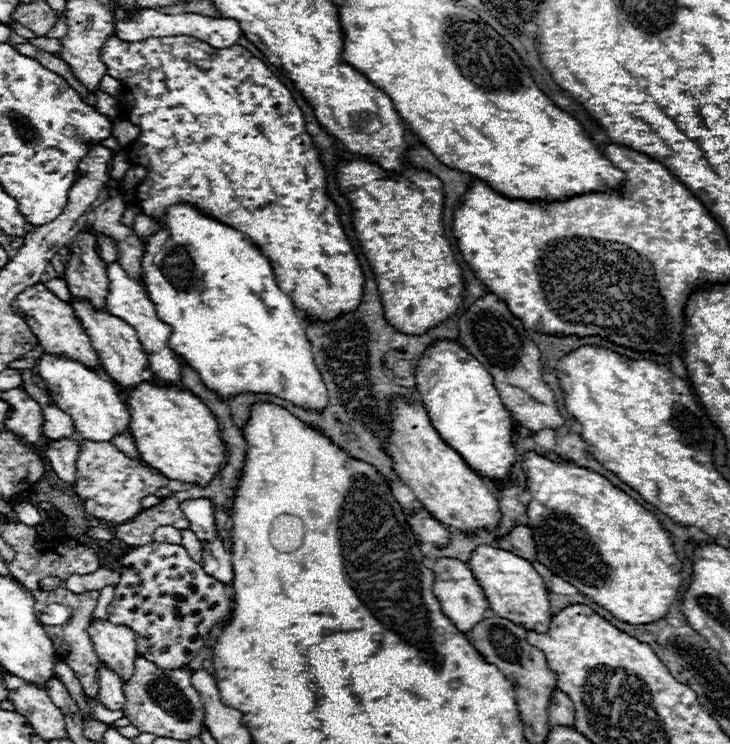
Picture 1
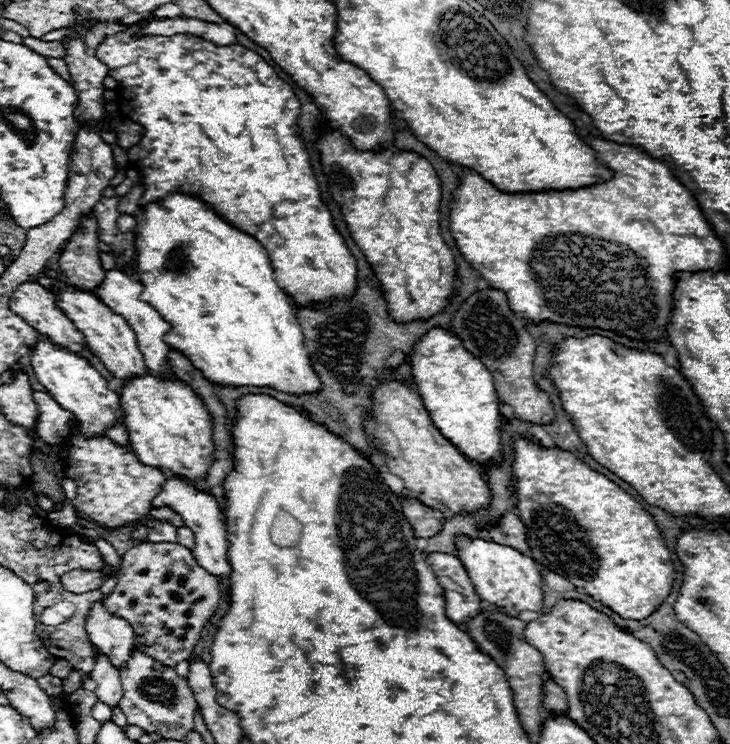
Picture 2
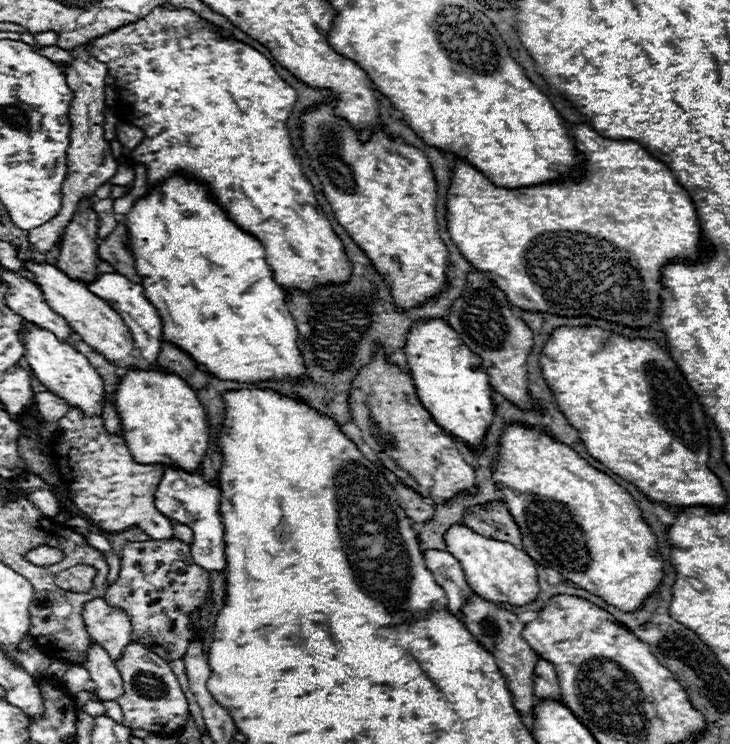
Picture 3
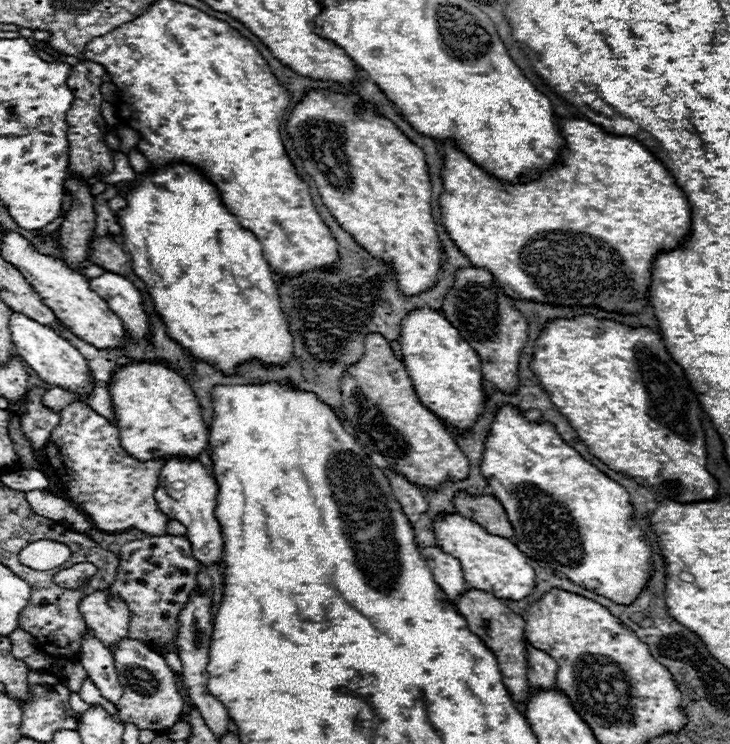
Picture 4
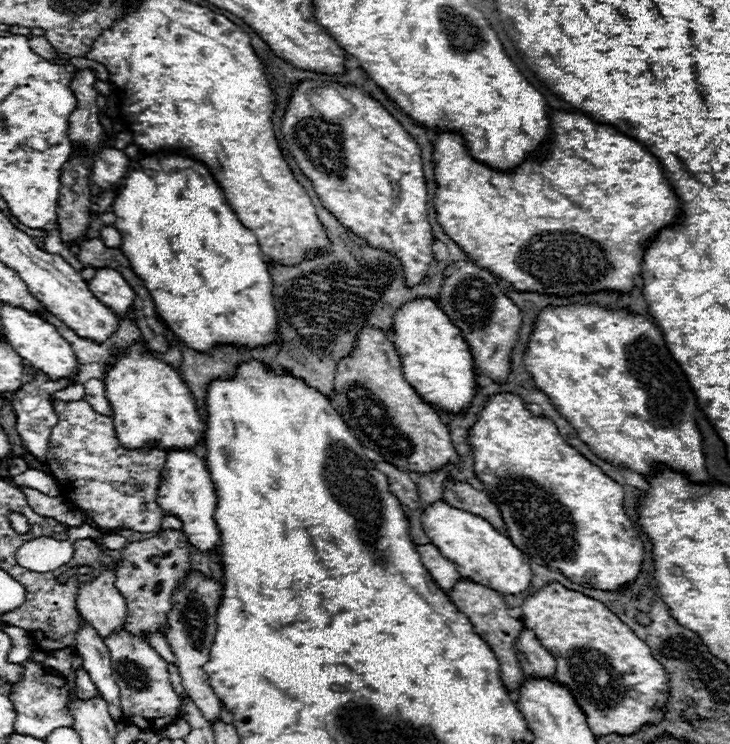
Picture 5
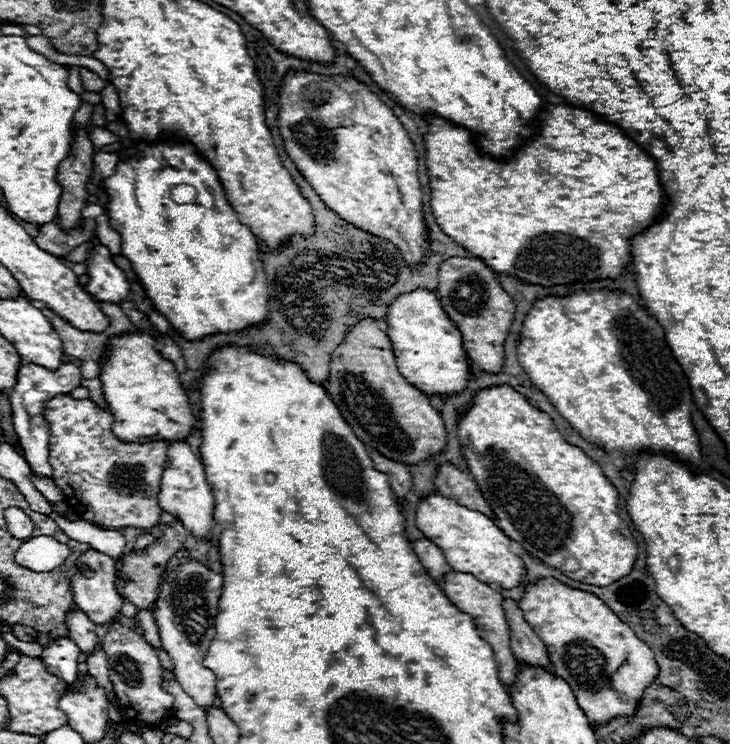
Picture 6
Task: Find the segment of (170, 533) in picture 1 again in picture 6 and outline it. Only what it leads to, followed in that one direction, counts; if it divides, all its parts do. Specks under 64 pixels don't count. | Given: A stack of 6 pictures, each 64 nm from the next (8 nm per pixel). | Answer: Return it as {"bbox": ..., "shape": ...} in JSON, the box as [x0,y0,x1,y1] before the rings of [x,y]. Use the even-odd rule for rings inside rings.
{"bbox":[44,394,166,530],"shape":[[[58,394],[52,398],[44,410],[46,420],[50,422],[50,466],[52,478],[56,486],[64,492],[66,502],[76,508],[76,512],[88,520],[98,524],[100,528],[120,530],[120,528],[140,528],[150,530],[160,524],[160,478],[166,464],[166,442],[148,442],[148,444],[132,444],[122,442],[112,434],[112,414],[108,410],[100,410],[92,400],[74,400],[70,396]]]}

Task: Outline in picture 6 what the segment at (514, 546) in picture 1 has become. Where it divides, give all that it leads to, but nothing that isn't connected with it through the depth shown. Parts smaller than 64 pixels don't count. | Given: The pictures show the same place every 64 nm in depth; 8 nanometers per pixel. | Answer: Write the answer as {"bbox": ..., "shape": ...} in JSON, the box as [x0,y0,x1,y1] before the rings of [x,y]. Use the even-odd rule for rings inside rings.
{"bbox":[434,462,496,522],"shape":[[[448,462],[442,464],[434,482],[442,496],[454,496],[454,500],[466,504],[466,508],[478,508],[478,512],[486,512],[486,516],[490,516],[490,520],[496,522],[496,516],[482,492],[478,490],[476,482],[468,474],[460,472],[456,466]]]}

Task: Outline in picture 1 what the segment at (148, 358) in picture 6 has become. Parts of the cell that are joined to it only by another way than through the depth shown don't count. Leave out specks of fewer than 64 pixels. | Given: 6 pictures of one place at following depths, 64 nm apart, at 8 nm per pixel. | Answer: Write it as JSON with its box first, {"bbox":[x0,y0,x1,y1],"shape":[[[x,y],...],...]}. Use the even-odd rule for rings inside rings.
{"bbox":[126,384,228,486],"shape":[[[140,384],[128,392],[126,404],[130,410],[130,434],[146,464],[162,472],[168,480],[208,486],[216,472],[226,464],[228,450],[220,438],[220,426],[208,406],[190,390],[176,386]]]}

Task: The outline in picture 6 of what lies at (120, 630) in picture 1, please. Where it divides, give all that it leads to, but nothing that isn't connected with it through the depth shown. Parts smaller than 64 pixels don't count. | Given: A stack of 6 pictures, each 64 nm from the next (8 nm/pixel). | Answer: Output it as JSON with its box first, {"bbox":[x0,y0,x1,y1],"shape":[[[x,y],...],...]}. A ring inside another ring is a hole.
{"bbox":[72,552,124,626],"shape":[[[86,552],[78,562],[88,564],[88,570],[94,570],[94,578],[84,578],[80,574],[72,578],[74,604],[86,612],[96,626],[110,624],[112,618],[120,614],[124,604],[124,598],[114,588],[114,560],[100,552]]]}

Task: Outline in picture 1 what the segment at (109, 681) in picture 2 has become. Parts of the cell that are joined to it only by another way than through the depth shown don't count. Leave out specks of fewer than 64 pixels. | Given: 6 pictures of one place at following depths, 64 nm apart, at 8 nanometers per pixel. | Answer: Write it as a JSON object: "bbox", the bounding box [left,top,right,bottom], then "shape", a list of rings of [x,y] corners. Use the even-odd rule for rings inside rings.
{"bbox":[98,664,126,710],"shape":[[[102,664],[98,670],[98,682],[100,682],[98,702],[104,704],[108,710],[122,710],[126,704],[126,696],[122,690],[120,676]]]}

